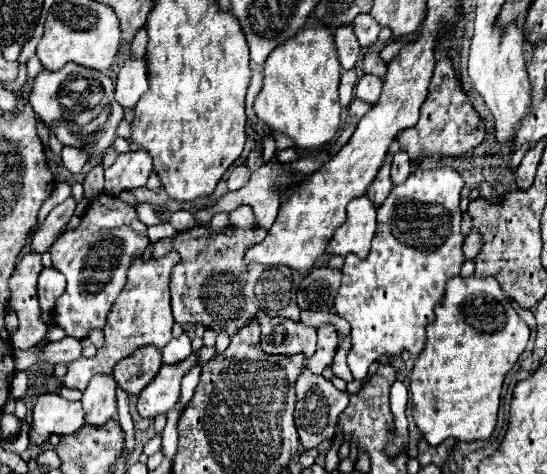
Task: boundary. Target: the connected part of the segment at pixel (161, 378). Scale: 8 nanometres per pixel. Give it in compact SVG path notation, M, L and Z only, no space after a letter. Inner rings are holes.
M190 355L178 365L162 365L154 381L138 395L136 409L140 417L156 417L162 411L170 411L180 397L180 381L194 363L198 363L198 359Z

